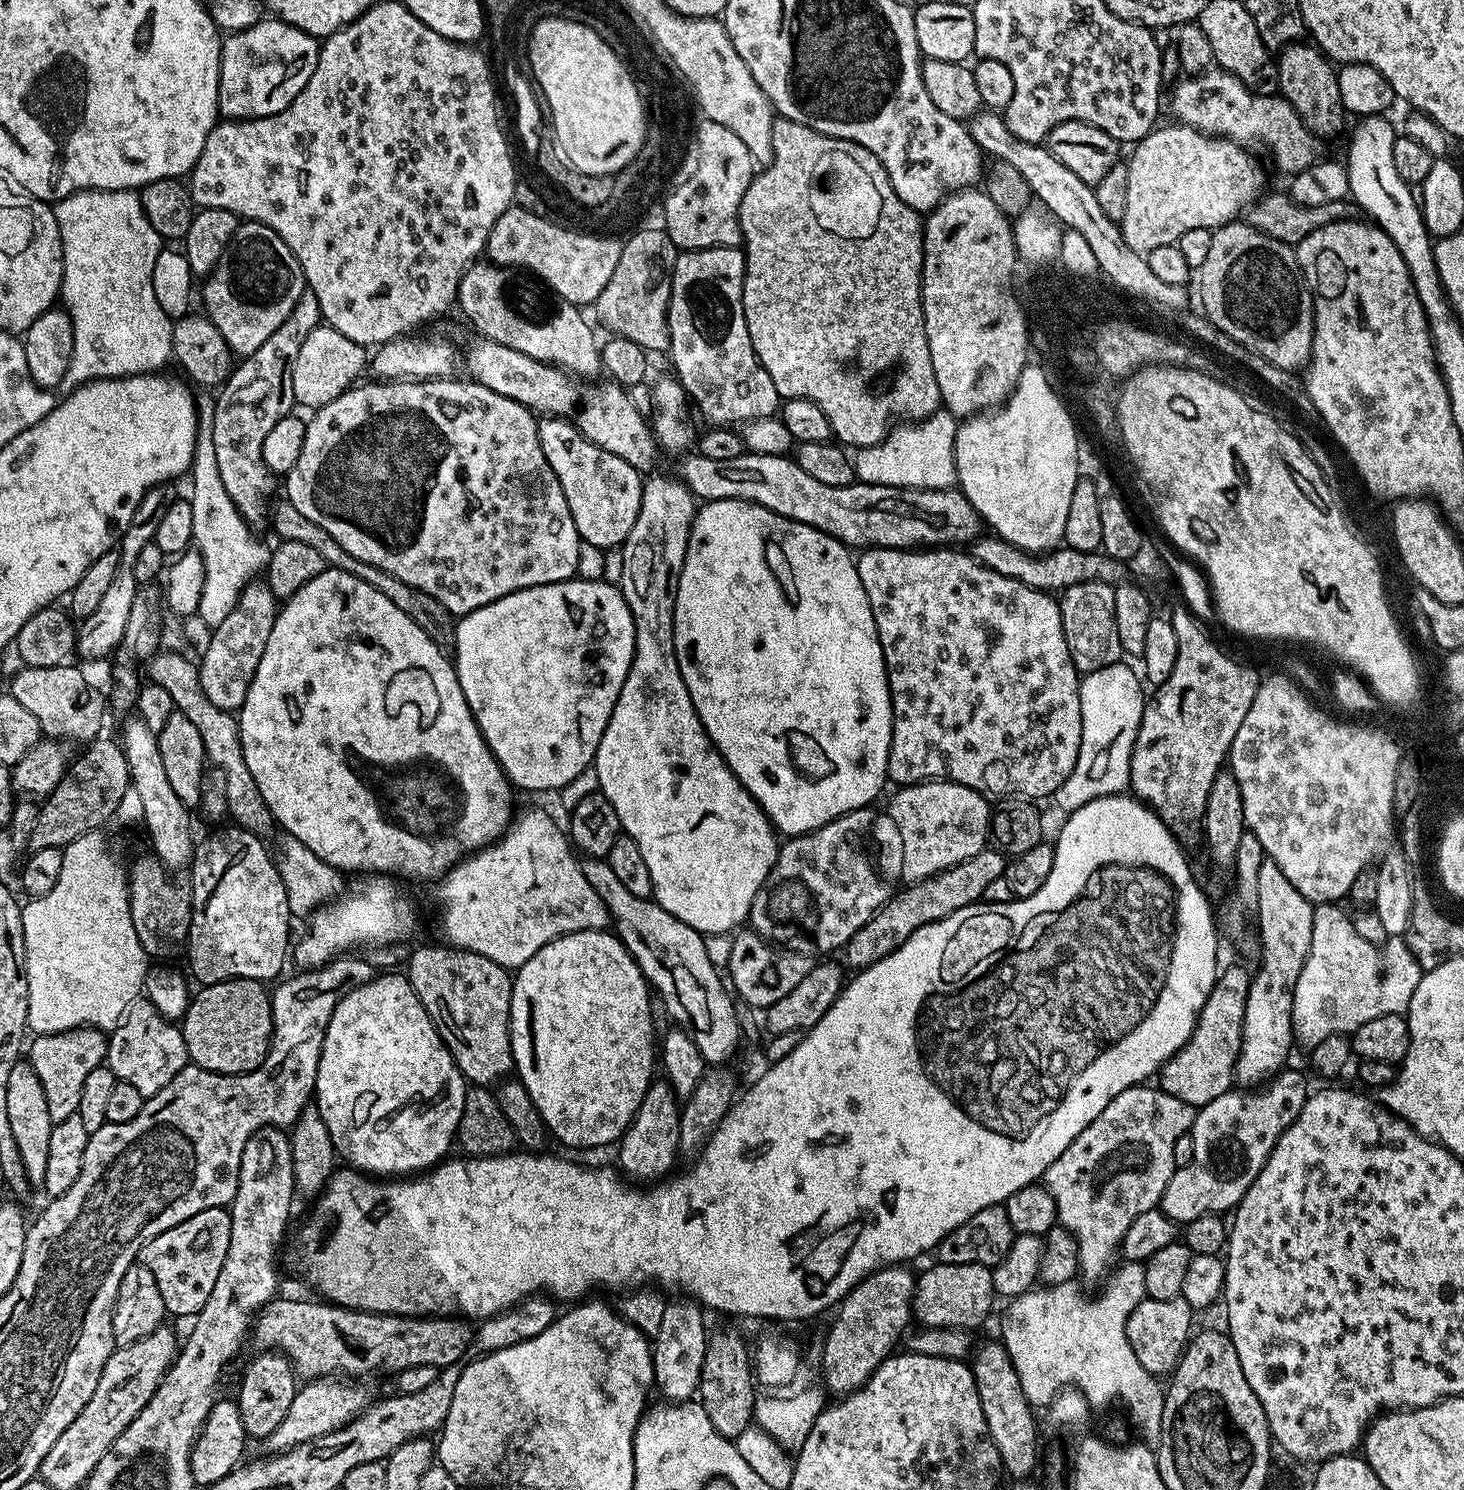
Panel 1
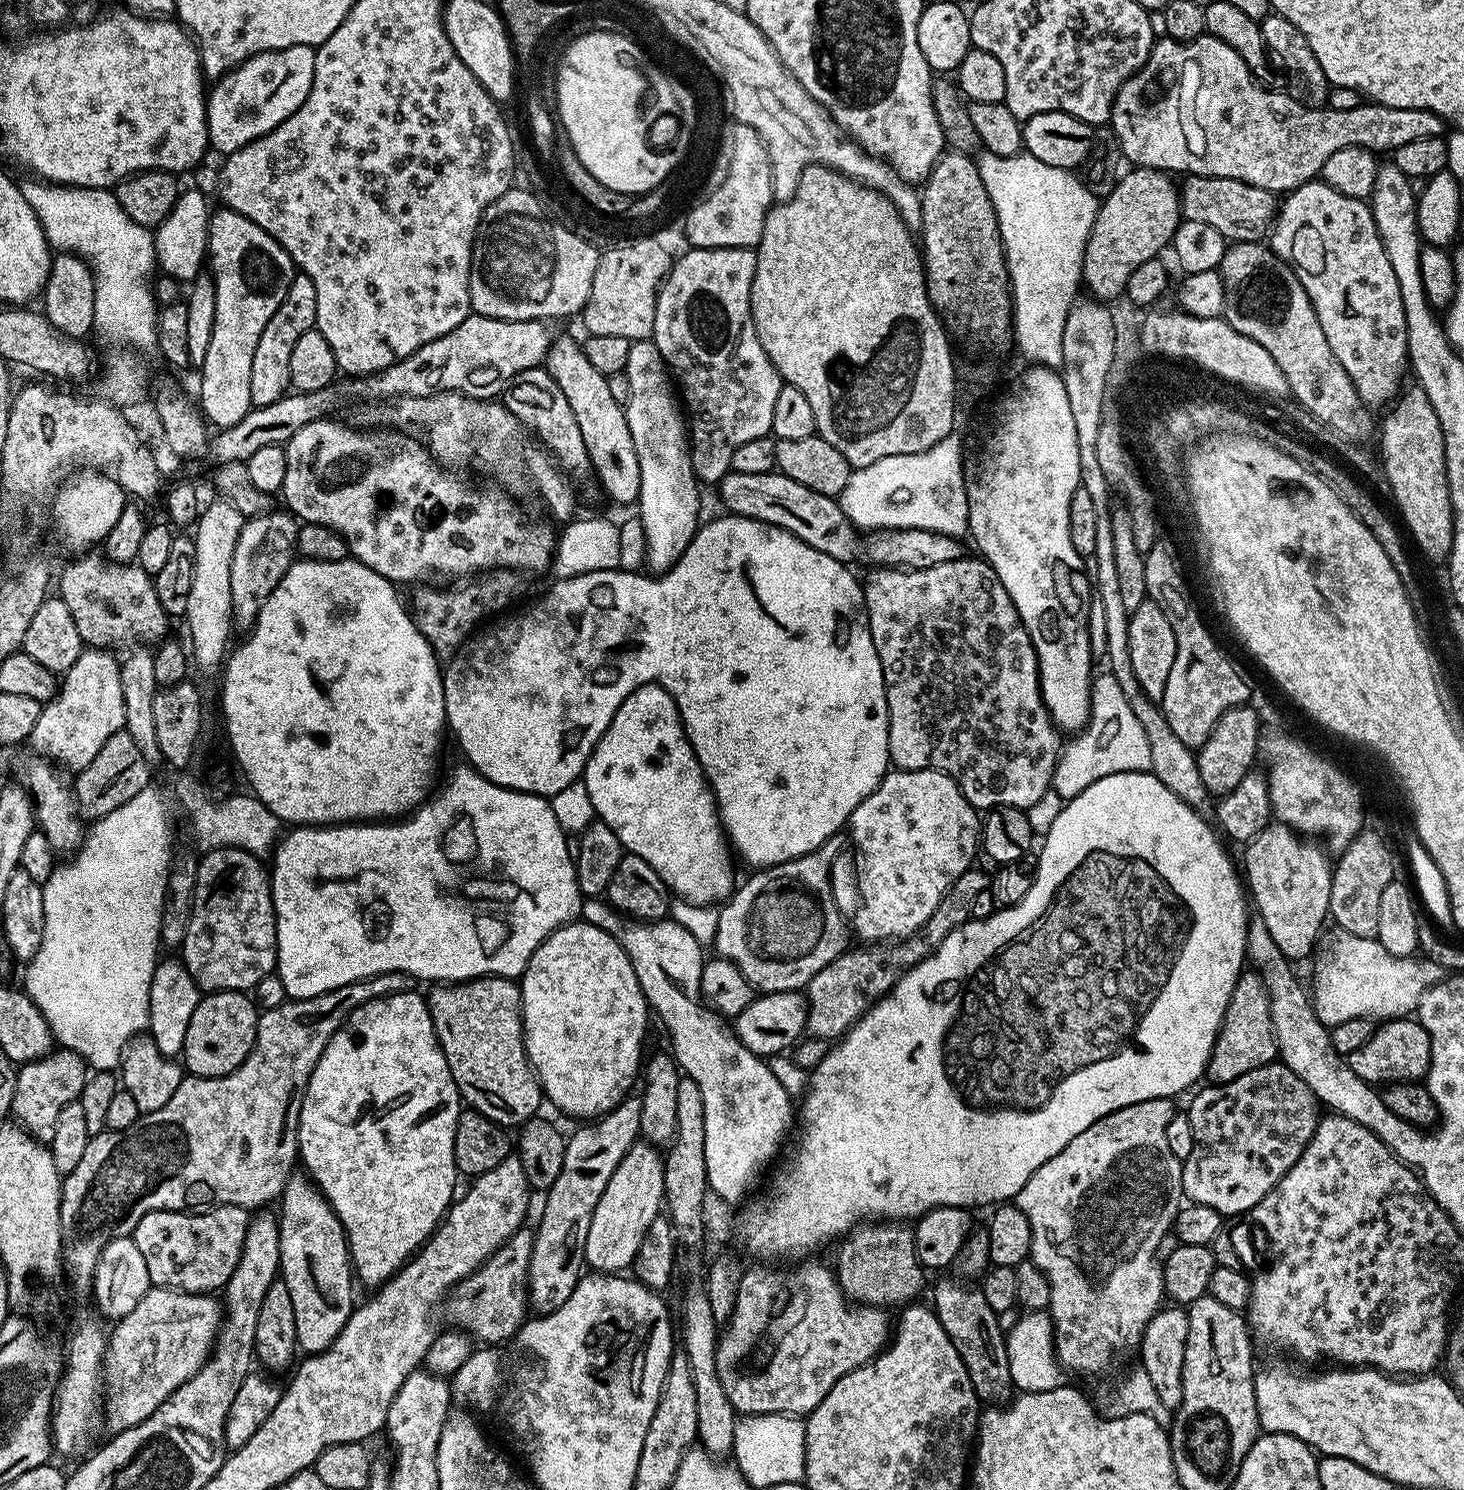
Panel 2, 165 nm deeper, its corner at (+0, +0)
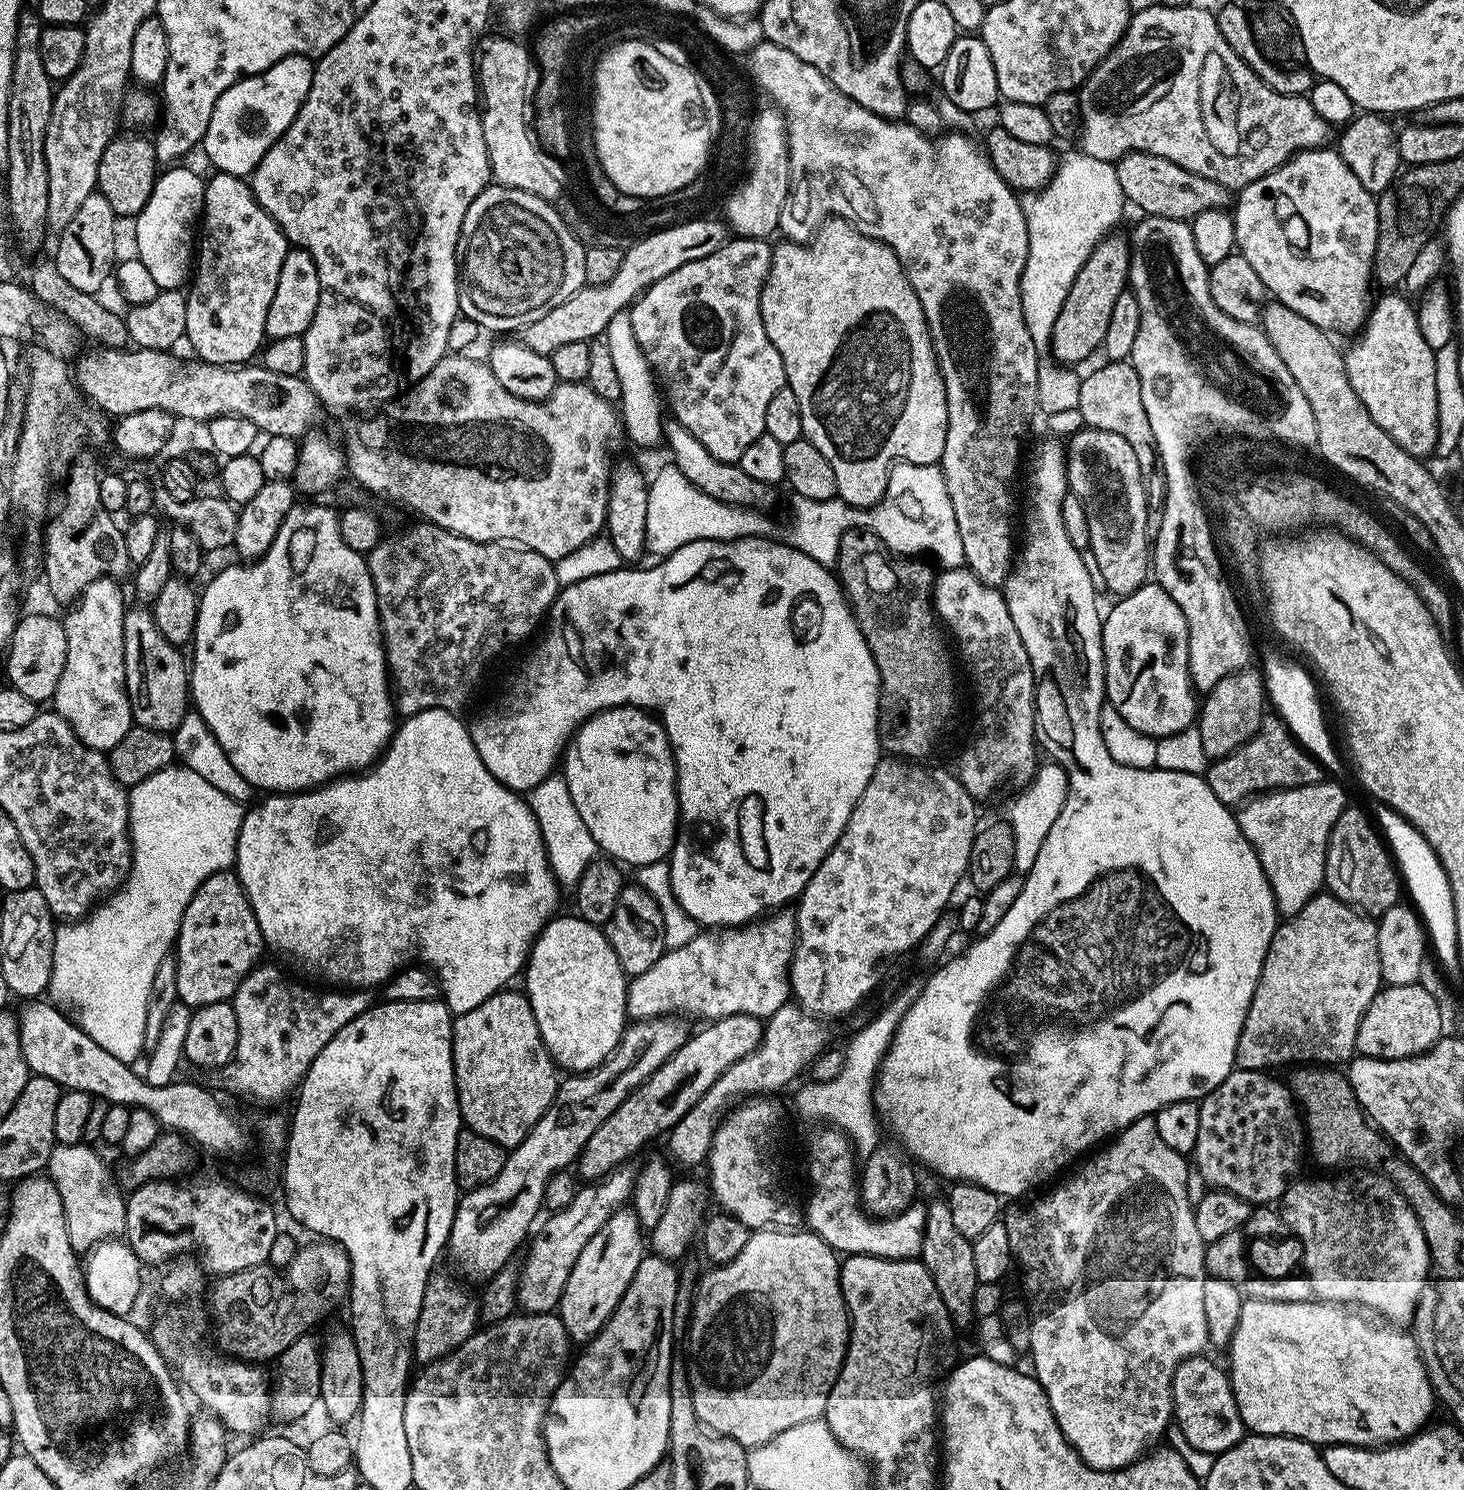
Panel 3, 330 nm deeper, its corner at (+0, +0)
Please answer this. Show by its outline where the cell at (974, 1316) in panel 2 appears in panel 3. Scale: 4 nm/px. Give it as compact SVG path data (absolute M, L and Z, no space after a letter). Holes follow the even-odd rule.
M947 1199L927 1201L926 1230L922 1238L922 1250L919 1259L926 1266L930 1278L934 1278L934 1286L938 1286L938 1294L957 1325L971 1325L974 1320L972 1307L978 1283L974 1274L974 1250L972 1241L967 1240L954 1226L954 1218L950 1218L950 1206Z

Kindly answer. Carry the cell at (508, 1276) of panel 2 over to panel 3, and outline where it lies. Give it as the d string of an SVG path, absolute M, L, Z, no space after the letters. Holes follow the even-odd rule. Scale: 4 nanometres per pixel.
M621 1166L615 1172L609 1172L599 1182L588 1182L577 1187L573 1201L564 1209L553 1211L548 1216L549 1220L535 1229L528 1257L524 1260L524 1269L519 1269L516 1282L516 1299L525 1313L555 1313L559 1309L562 1290L566 1290L566 1278L570 1278L570 1270L574 1270L578 1254L582 1254L586 1242L594 1238L594 1234L608 1219L625 1207L624 1202L627 1203L633 1195L633 1179L633 1169Z

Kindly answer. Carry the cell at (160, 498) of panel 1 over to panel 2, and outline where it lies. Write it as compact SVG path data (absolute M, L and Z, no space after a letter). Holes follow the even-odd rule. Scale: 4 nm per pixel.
M469 314L450 334L426 342L414 354L397 362L387 372L374 376L343 377L322 390L292 392L266 407L253 407L242 421L221 429L209 441L208 456L216 464L247 463L251 455L265 446L285 445L304 426L312 421L333 415L336 408L352 401L387 402L398 396L433 396L439 392L460 392L475 400L499 397L508 383L522 370L539 368L552 349L553 325L546 320L495 320Z

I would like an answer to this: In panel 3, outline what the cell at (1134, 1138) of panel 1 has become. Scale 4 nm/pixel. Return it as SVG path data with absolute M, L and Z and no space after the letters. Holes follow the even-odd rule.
M1144 1116L1128 1128L1117 1132L1111 1142L1105 1143L1092 1155L1083 1161L1085 1164L1069 1180L1062 1181L1045 1200L1034 1201L1028 1209L1005 1207L1002 1219L1006 1226L1006 1234L1010 1234L1013 1261L1018 1265L1018 1272L1020 1268L1021 1274L1024 1275L1024 1288L1028 1291L1027 1299L1030 1301L1032 1325L1028 1352L1030 1357L1032 1356L1031 1371L1050 1402L1050 1410L1054 1410L1054 1418L1062 1434L1068 1439L1069 1446L1079 1454L1080 1459L1091 1468L1097 1468L1099 1472L1117 1472L1120 1468L1129 1468L1157 1443L1156 1439L1160 1440L1168 1431L1174 1420L1174 1370L1178 1370L1178 1366L1186 1358L1199 1356L1209 1347L1204 1304L1206 1294L1202 1291L1206 1287L1205 1243L1202 1234L1198 1234L1193 1197L1188 1197L1189 1161L1164 1143L1152 1116Z

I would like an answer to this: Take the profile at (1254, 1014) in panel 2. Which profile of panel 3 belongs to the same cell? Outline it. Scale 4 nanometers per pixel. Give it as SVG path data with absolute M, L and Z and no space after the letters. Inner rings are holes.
M1321 894L1310 898L1298 914L1277 923L1274 938L1270 938L1270 950L1266 950L1266 962L1262 962L1262 974L1246 1022L1242 1022L1236 1068L1263 1072L1276 1070L1272 1068L1280 1068L1283 1064L1300 1066L1305 1062L1316 1066L1343 1065L1356 1052L1358 1022L1362 1022L1366 1006L1374 1002L1381 987L1377 921L1357 912L1337 896Z

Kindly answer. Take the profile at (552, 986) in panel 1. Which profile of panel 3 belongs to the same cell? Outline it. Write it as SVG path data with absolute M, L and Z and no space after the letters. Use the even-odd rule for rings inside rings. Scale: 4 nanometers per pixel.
M575 914L559 916L549 920L532 943L528 963L522 972L522 981L524 980L522 988L534 1010L534 1018L538 1022L542 1042L553 1061L563 1071L565 1068L565 1073L579 1074L597 1068L620 1045L622 1034L630 1020L629 977L625 976L618 962L618 954L614 954L608 937L597 925L581 920Z

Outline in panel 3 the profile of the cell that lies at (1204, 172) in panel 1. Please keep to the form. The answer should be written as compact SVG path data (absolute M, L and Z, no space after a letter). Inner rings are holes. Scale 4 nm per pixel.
M1109 234L1098 246L1094 246L1082 270L1078 270L1078 278L1074 278L1074 286L1070 286L1070 294L1066 294L1062 310L1058 310L1058 318L1054 318L1050 356L1060 364L1080 364L1098 352L1106 338L1106 326L1110 323L1114 301L1118 294L1122 294L1129 287L1128 267L1132 250L1125 237L1123 240L1116 235Z

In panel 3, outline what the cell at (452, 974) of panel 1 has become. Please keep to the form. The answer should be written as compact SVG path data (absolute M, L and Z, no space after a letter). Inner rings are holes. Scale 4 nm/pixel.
M501 990L482 1006L466 1010L452 1021L452 1065L456 1075L456 1102L460 1105L463 1123L471 1131L498 1142L505 1150L521 1144L526 1134L546 1114L558 1087L557 1065L542 1042L534 1010L523 991Z

